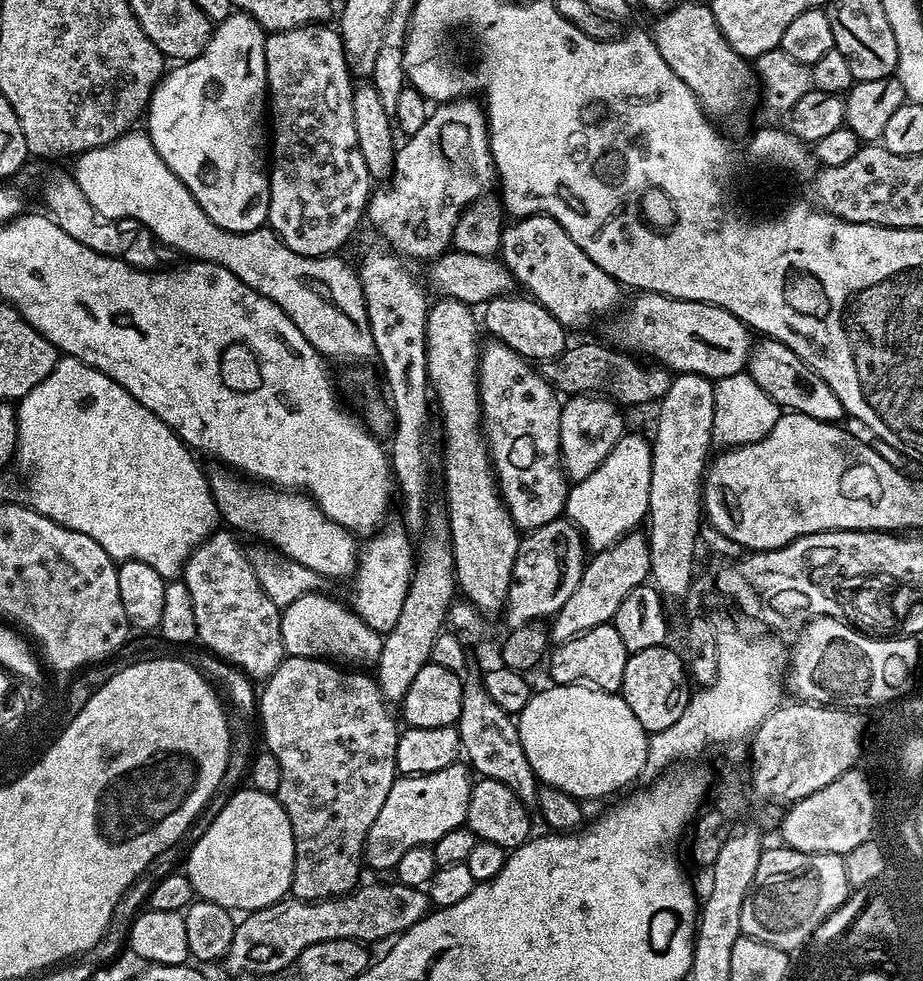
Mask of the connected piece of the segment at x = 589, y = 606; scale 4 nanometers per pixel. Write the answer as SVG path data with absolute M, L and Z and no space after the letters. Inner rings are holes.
M640 530L627 532L621 540L614 542L614 546L603 548L585 563L582 578L578 586L574 586L574 594L566 598L562 610L558 610L551 621L551 643L565 644L567 640L586 630L594 630L594 626L611 624L626 594L630 594L634 586L645 583L649 577L651 577L651 564L647 535Z

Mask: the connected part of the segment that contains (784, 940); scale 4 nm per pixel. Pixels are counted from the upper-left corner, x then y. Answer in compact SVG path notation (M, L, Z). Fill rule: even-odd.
M783 846L765 847L758 858L758 870L754 870L750 890L742 902L741 933L783 952L795 953L795 948L807 945L821 931L831 912L839 913L843 909L849 895L843 856L799 852Z

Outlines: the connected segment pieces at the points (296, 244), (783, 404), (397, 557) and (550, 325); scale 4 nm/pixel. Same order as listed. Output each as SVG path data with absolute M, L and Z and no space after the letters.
M327 23L307 24L294 30L273 32L265 39L266 74L268 75L268 95L270 101L270 167L268 169L268 203L267 227L275 232L283 244L290 246L294 254L303 256L330 256L339 253L340 247L352 236L352 231L365 219L368 207L368 197L374 188L374 181L366 170L366 162L362 162L362 150L358 150L358 134L354 134L354 106L352 105L352 90L354 77L348 70L348 59L344 57L344 44L340 41L340 33Z
M767 338L757 339L748 354L746 371L754 378L754 382L758 382L758 386L762 386L762 390L766 390L766 394L770 394L770 398L780 405L781 409L801 412L810 418L829 422L845 419L846 413L842 402L838 402L838 394L834 394L834 390L826 386L824 379L806 362L802 362L802 358L798 358L798 354L790 350L790 346L782 342Z
M385 523L368 540L359 545L358 559L351 573L352 601L350 607L366 626L375 632L387 634L391 632L394 622L398 622L398 614L402 614L402 602L406 602L408 587L412 581L414 567L414 540L403 523Z
M527 294L496 296L482 308L482 328L491 339L501 340L510 350L529 362L545 362L556 359L570 344L569 329L564 328L550 310L546 310Z

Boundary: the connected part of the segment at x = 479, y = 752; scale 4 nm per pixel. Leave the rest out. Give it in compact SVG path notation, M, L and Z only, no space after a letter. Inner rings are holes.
M483 679L464 680L458 727L460 746L471 771L479 774L483 779L502 782L504 786L510 786L510 790L514 790L514 794L525 808L535 809L541 789L541 785L536 784L537 769L526 758L526 750L522 750L517 721L509 712L502 710L502 706L497 706L494 698L490 698L490 694L486 694Z

